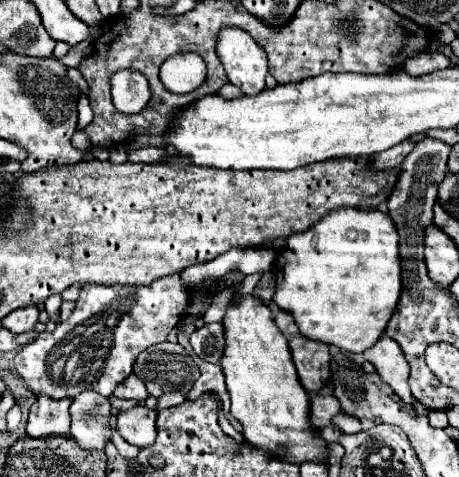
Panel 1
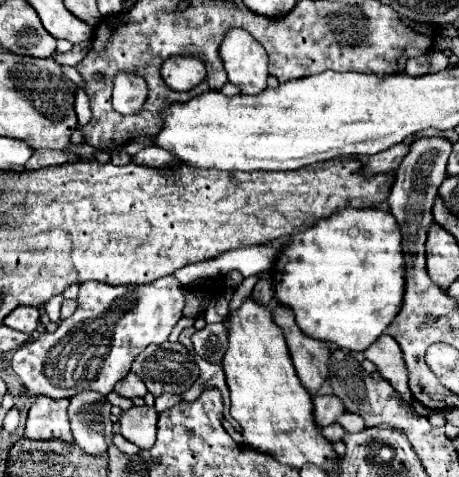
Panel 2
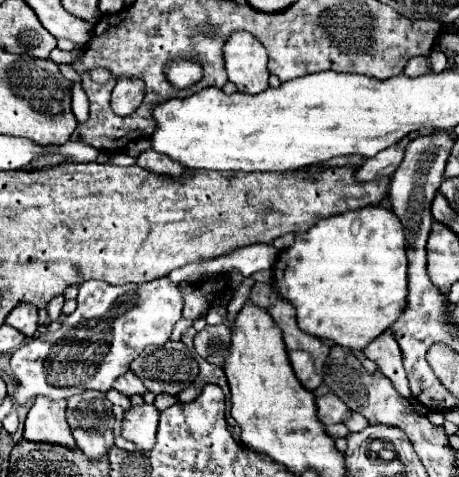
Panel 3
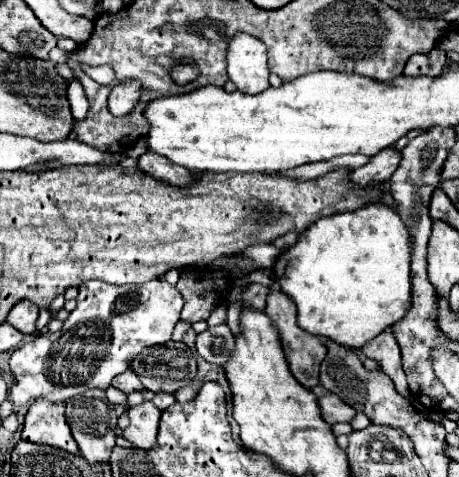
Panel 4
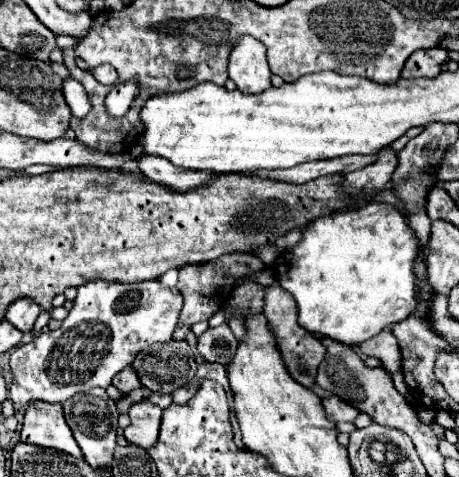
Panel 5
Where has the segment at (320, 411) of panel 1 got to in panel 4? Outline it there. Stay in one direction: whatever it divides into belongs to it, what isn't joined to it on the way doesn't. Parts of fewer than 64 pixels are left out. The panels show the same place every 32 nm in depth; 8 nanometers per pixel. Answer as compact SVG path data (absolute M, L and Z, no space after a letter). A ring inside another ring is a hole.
M336 394L322 396L318 402L320 402L320 408L322 408L324 420L328 420L330 424L336 424L336 422L352 422L352 418L356 416L356 410L352 406L344 404Z

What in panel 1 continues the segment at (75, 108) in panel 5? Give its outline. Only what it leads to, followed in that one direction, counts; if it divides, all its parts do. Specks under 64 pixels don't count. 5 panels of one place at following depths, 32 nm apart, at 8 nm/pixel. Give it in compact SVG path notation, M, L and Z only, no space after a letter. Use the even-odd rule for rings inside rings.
M82 92L80 100L78 100L78 128L88 126L90 122L92 122L92 118L90 118L90 104L88 104L86 94Z

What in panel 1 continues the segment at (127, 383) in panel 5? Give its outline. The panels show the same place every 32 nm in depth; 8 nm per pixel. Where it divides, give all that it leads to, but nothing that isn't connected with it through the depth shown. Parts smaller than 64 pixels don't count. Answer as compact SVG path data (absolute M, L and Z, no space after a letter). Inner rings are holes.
M132 374L128 376L128 380L124 380L124 384L116 386L114 396L126 398L126 400L146 400L148 390L144 388L144 382L136 374Z

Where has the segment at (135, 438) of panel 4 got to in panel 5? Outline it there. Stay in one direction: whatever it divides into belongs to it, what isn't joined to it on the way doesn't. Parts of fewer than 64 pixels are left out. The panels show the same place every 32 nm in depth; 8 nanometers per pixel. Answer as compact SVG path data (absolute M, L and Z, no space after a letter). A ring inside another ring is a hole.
M140 402L130 406L128 416L130 426L124 428L124 436L128 438L128 442L146 450L152 448L158 440L162 410L150 402Z

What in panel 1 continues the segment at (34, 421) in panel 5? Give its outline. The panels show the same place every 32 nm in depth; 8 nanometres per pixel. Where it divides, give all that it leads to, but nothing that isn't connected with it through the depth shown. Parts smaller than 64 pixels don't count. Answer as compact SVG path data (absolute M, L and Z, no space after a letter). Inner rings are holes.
M38 396L30 408L26 436L48 438L52 434L70 436L70 414L68 408L72 398L52 400L50 396Z

